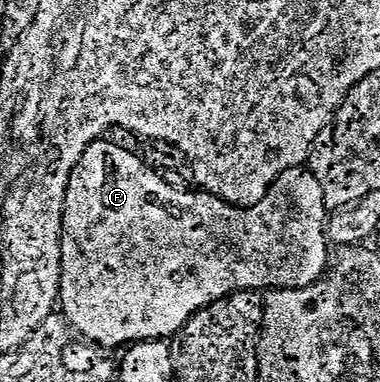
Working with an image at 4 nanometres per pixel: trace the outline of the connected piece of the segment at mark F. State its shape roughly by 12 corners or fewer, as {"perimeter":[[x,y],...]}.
{"perimeter":[[92,141],[60,312],[106,351],[170,339],[332,261],[309,168],[260,203]]}

